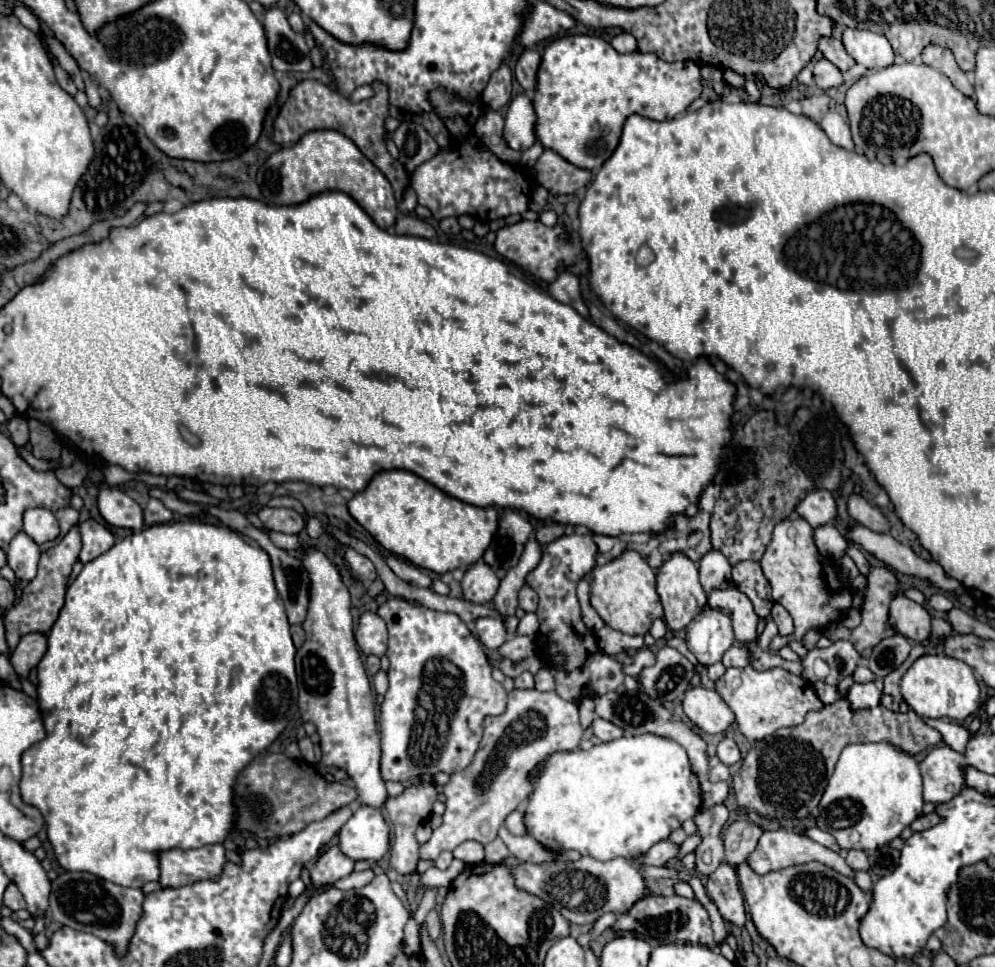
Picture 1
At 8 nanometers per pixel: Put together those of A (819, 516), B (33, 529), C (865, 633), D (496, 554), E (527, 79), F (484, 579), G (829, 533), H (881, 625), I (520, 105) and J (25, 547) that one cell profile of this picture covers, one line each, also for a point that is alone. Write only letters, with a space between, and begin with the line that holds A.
A
B
C H
D
E
F
G
I
J

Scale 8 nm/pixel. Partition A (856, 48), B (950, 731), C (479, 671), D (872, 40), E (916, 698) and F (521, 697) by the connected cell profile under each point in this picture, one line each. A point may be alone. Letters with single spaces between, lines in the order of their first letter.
A D
B
C
E
F

